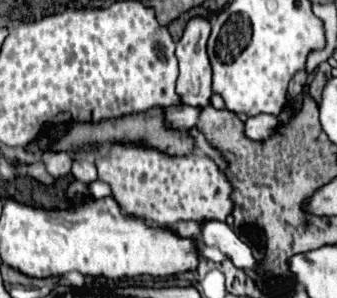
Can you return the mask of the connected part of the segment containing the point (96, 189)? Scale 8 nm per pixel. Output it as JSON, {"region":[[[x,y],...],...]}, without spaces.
{"region":[[[95,180],[95,182],[87,184],[87,188],[89,188],[89,194],[91,194],[93,198],[105,198],[105,196],[111,196],[111,192],[109,192],[109,186],[107,186],[105,182],[99,182],[99,180]]]}

